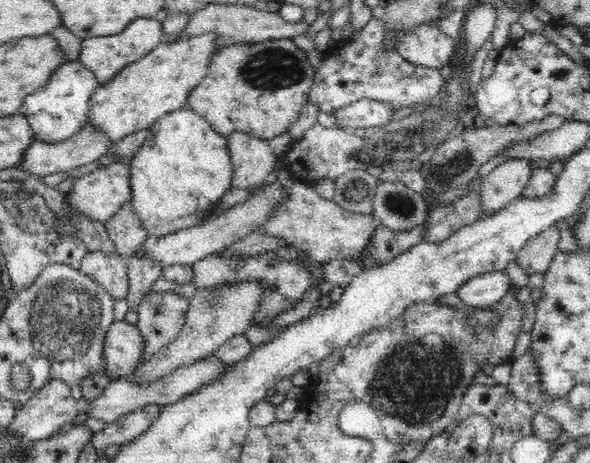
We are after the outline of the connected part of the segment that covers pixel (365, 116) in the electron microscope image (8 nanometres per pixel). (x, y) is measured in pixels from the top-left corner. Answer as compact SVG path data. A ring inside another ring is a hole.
M363 98L341 109L335 109L331 114L335 116L339 128L350 128L353 131L360 127L385 127L393 121L396 112L399 111L395 111L391 104Z

